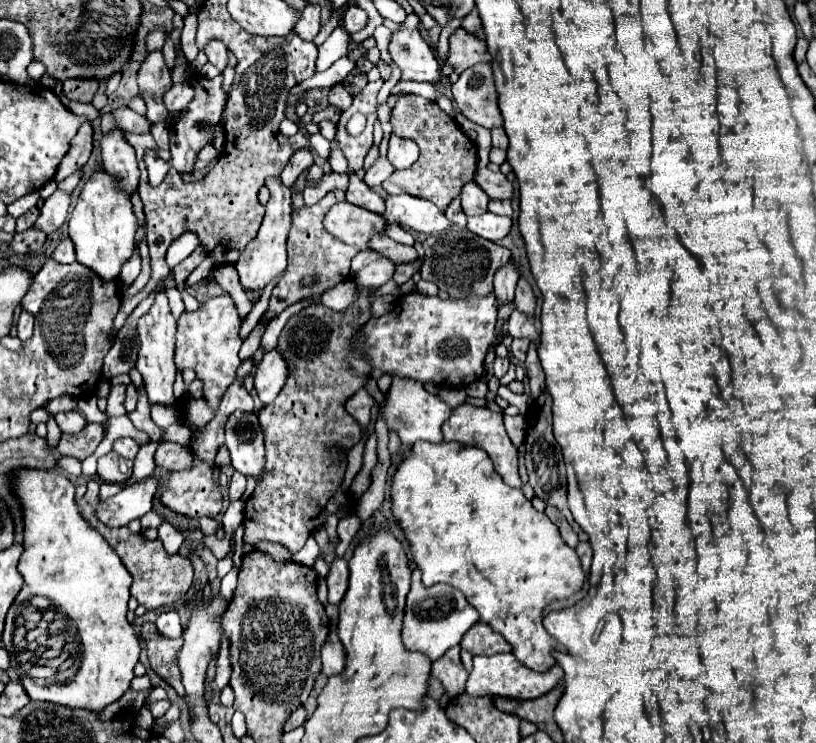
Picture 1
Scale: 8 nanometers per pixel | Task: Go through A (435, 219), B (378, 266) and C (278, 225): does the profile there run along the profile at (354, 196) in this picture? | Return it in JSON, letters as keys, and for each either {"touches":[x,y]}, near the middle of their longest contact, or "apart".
{"A":{"touches":[385,206]},"B":"apart","C":"apart"}

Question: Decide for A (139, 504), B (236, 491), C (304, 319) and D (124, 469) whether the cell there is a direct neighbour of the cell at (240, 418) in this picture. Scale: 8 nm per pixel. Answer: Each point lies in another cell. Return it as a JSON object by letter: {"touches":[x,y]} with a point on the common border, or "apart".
{"A":"apart","B":{"touches":[241,473]},"C":{"touches":[263,446]},"D":"apart"}

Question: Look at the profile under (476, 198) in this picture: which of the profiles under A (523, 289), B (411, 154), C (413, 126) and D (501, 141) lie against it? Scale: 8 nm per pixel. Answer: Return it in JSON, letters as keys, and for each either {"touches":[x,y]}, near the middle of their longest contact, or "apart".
{"A":"apart","B":"apart","C":{"touches":[464,185]},"D":"apart"}

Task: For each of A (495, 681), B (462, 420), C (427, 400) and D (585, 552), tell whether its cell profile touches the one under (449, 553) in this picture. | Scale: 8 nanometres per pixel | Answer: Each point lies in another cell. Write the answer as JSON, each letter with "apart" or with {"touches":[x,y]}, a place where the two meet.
{"A":{"touches":[529,667]},"B":{"touches":[489,458]},"C":{"touches":[426,441]},"D":{"touches":[580,562]}}

